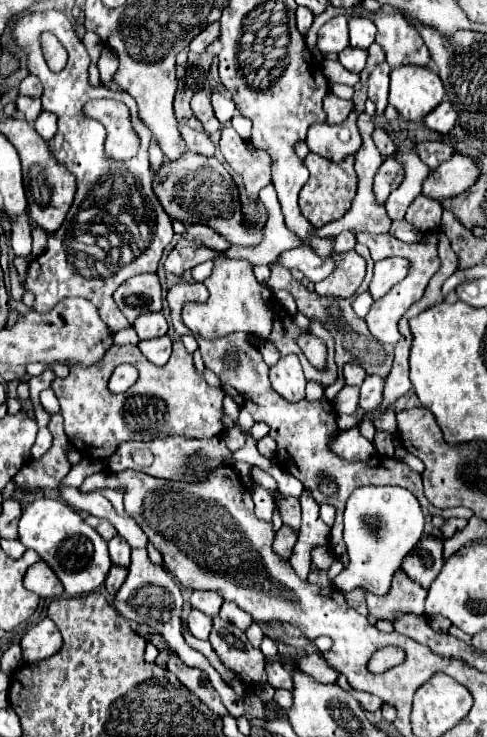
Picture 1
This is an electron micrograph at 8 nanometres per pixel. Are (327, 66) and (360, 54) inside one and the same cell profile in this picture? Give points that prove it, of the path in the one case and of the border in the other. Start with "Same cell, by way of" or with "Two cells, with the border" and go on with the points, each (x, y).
Two cells, with the border (337, 60), (346, 69), (348, 69), (348, 71), (360, 74)

